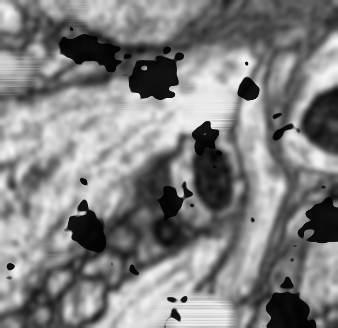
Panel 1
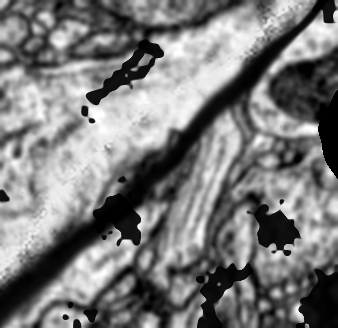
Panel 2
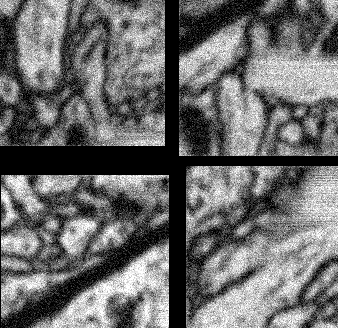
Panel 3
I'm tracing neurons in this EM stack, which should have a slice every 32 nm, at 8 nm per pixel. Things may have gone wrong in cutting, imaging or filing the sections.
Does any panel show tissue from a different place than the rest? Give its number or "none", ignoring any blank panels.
none

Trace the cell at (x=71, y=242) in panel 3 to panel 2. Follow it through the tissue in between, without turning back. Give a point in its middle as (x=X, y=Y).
(x=68, y=31)

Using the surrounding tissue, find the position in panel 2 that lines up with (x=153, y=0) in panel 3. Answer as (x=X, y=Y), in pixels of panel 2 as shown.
(x=308, y=176)

